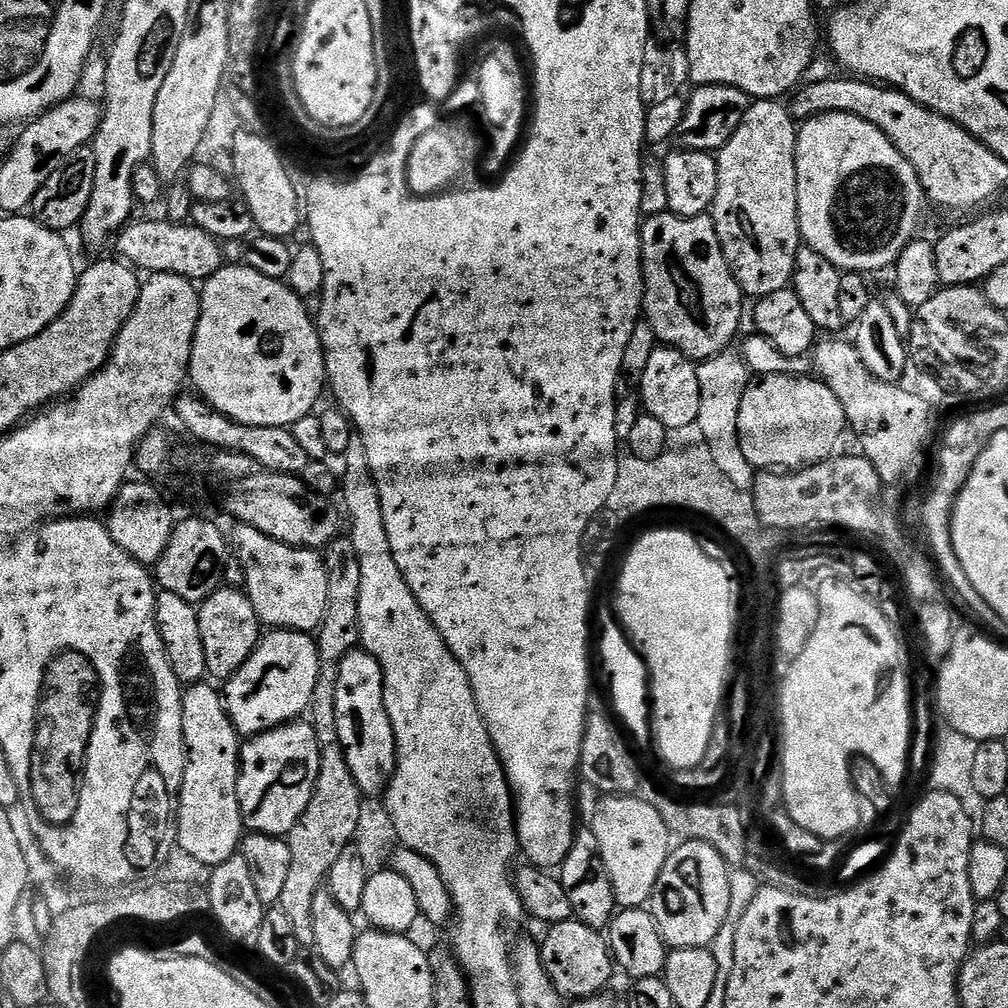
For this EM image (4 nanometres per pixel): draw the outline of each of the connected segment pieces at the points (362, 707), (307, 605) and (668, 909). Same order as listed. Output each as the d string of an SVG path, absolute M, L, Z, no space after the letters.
M363 647L353 648L350 654L346 654L346 658L342 658L342 666L338 666L334 718L346 766L350 766L354 782L358 782L365 797L379 797L388 788L396 769L396 735L394 726L390 726L390 714L386 714L382 666L378 658L365 652Z
M236 524L233 529L232 536L230 532L230 548L246 574L243 591L248 593L248 600L254 606L261 625L272 630L315 633L326 614L326 570L321 553L310 548L295 548L278 542L262 534L262 530L254 530L254 526L249 524Z
M685 840L669 851L666 866L658 874L650 911L669 949L706 948L714 942L730 910L730 865L706 842Z

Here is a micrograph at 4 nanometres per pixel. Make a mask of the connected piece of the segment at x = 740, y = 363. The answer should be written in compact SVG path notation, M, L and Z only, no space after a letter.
M729 350L699 361L696 373L702 390L702 406L698 406L695 423L702 430L702 438L706 438L706 446L710 446L714 466L718 466L718 470L722 470L724 477L736 488L751 489L754 469L750 462L746 462L746 454L742 454L738 434L738 410L742 410L742 398L750 383L748 364L739 351Z

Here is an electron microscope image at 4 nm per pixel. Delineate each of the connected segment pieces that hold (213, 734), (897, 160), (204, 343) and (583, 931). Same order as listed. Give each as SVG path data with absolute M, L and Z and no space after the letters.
M201 682L183 689L182 730L184 750L188 761L184 767L184 777L180 787L180 804L176 808L176 842L179 851L184 851L196 864L205 864L208 870L214 869L230 857L237 855L240 842L246 835L242 810L238 806L238 774L240 773L240 750L242 737L230 722L224 708L224 697Z
M837 112L822 114L803 121L796 134L796 173L798 174L796 193L798 194L800 239L807 247L822 254L822 258L826 258L826 262L830 262L835 268L844 272L859 272L861 274L880 272L883 268L891 269L895 265L896 259L902 254L904 247L917 235L916 227L920 224L920 215L924 212L924 204L926 205L922 182L918 178L914 166L910 166L910 162L906 162L906 158L902 158L902 154L898 154L898 150L892 145L890 138L886 138L886 134L882 134L882 130L870 126L870 122L857 116L838 114Z
M225 266L218 270L209 280L203 281L199 289L200 317L192 343L192 357L190 358L190 384L195 391L214 410L218 410L226 418L230 418L236 424L246 426L278 426L279 428L291 428L298 418L306 418L313 415L316 403L320 395L326 392L326 377L324 375L324 347L320 341L320 329L316 326L315 319L306 314L306 306L303 305L301 296L294 294L284 280L275 280L260 274L258 270L247 266Z
M571 919L558 922L547 929L544 940L539 941L542 962L550 981L565 998L579 998L581 996L597 996L605 991L612 980L614 961L612 949L608 946L605 933L591 928L581 920Z

